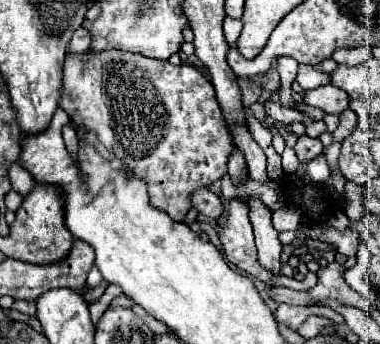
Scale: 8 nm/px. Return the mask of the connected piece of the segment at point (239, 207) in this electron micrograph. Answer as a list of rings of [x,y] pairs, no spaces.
[[[237,197],[227,203],[225,221],[223,221],[223,227],[221,227],[221,243],[223,243],[223,249],[225,249],[225,257],[233,267],[237,267],[239,271],[243,271],[247,275],[253,275],[253,277],[261,279],[269,287],[289,287],[289,289],[295,289],[295,291],[309,291],[309,289],[313,289],[317,285],[317,275],[315,273],[307,273],[303,281],[297,281],[293,277],[285,277],[281,271],[279,271],[279,275],[273,275],[273,273],[269,273],[269,269],[261,267],[261,263],[257,259],[253,227],[251,227],[249,215],[247,215],[247,205]]]

